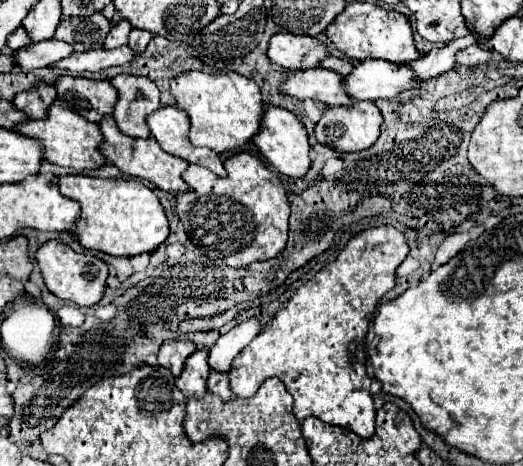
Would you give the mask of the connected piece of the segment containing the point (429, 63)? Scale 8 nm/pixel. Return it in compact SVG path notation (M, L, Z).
M468 33L466 37L454 39L446 47L432 49L430 53L426 53L426 55L414 59L414 61L406 61L404 65L408 65L414 71L414 77L418 81L424 81L424 79L430 79L430 77L438 77L438 75L442 75L442 73L446 73L446 71L450 71L454 67L456 51L460 51L460 49L464 49L468 45L474 45L476 41L478 39L472 33Z

